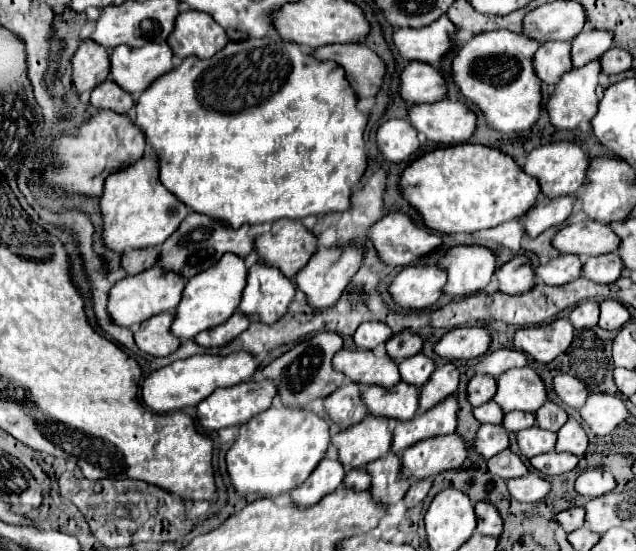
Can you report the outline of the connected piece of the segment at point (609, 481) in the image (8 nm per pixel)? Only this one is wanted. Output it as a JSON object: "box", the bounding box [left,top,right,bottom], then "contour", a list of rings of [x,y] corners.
{"box":[575,469,617,497],"contour":[[[587,469],[575,481],[577,493],[585,497],[599,497],[611,493],[615,487],[617,487],[615,477],[603,469]]]}

